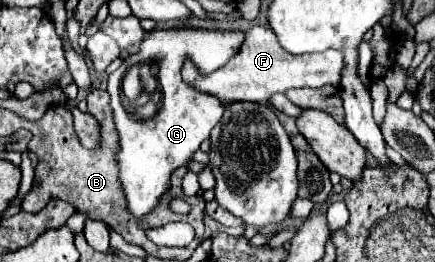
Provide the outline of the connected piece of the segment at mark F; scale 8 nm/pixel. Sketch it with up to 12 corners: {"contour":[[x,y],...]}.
{"contour":[[253,26],[237,56],[209,76],[183,76],[221,100],[265,104],[291,88],[337,86],[341,52],[291,56]]}

